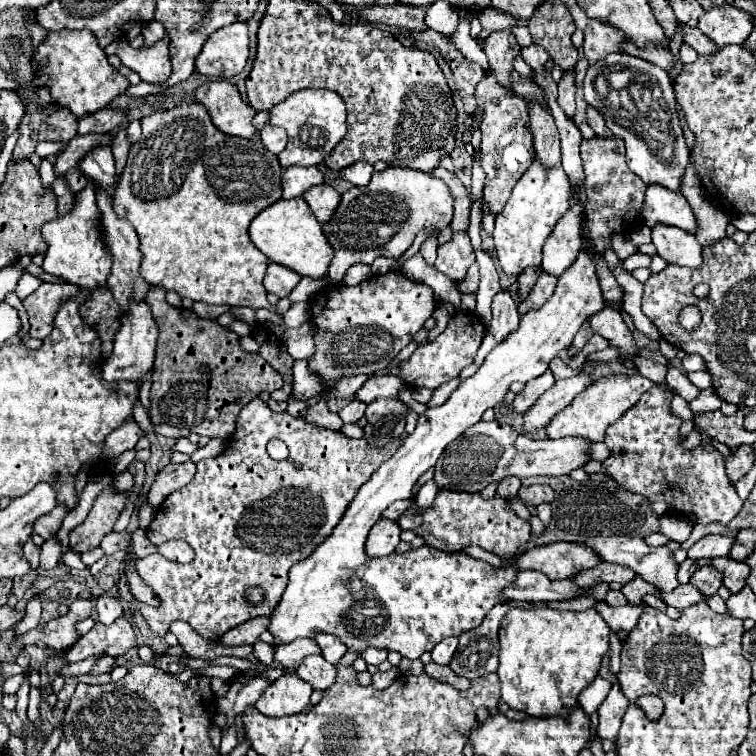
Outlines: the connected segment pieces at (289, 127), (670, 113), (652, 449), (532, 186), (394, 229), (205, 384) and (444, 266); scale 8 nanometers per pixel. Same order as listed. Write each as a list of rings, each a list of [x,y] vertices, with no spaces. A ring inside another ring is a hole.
[[[301,89],[269,109],[269,125],[283,127],[291,137],[291,149],[295,149],[295,153],[291,151],[291,163],[281,165],[283,169],[291,165],[319,165],[347,131],[345,103],[335,91],[329,89]]]
[[[613,53],[609,57],[605,57],[603,61],[597,61],[593,65],[589,65],[585,81],[583,81],[583,91],[585,91],[585,101],[589,107],[597,109],[603,117],[607,127],[625,141],[627,147],[627,165],[629,169],[639,175],[645,183],[659,183],[659,185],[667,185],[669,189],[679,191],[681,185],[681,177],[685,173],[687,161],[689,161],[689,149],[685,143],[685,135],[683,129],[679,125],[679,115],[675,109],[675,91],[673,91],[673,83],[667,75],[667,71],[663,71],[661,67],[643,61],[639,57],[631,57],[625,53]],[[613,71],[637,71],[643,73],[643,83],[647,83],[647,89],[651,89],[651,103],[645,105],[643,109],[647,109],[647,113],[643,113],[637,103],[633,101],[633,97],[629,95],[629,99],[607,99],[607,95],[601,95],[595,85],[597,79],[605,79],[605,75],[613,73]]]
[[[659,387],[649,389],[621,415],[621,419],[609,425],[605,445],[611,455],[601,461],[601,465],[617,485],[643,495],[659,517],[679,513],[693,525],[727,525],[741,511],[743,501],[725,473],[725,459],[711,443],[699,445],[693,451],[685,447],[687,439],[679,433],[683,419],[671,413],[671,399],[671,391],[663,391]]]
[[[533,161],[531,169],[513,187],[511,199],[495,219],[495,251],[499,265],[505,275],[519,277],[527,267],[539,267],[543,257],[543,243],[553,233],[557,221],[569,209],[571,187],[567,185],[567,175],[563,169],[543,169],[539,161]]]
[[[389,167],[383,173],[373,173],[369,185],[365,187],[351,187],[341,195],[341,203],[335,209],[333,217],[327,223],[321,223],[323,233],[333,247],[333,259],[329,265],[329,277],[333,283],[341,283],[345,271],[355,265],[355,263],[365,263],[371,265],[377,257],[401,257],[413,243],[415,235],[421,229],[435,229],[439,233],[443,227],[449,225],[453,217],[453,197],[447,189],[447,185],[429,173],[423,171],[413,171],[413,169],[399,169],[399,167]]]
[[[153,287],[147,297],[159,327],[157,359],[151,375],[149,417],[153,431],[165,437],[197,433],[209,439],[229,439],[235,433],[237,415],[261,391],[283,387],[283,377],[259,355],[241,349],[239,335],[217,321],[197,317],[187,309],[175,309],[165,301],[165,289]]]
[[[465,231],[453,233],[451,241],[443,243],[437,253],[439,257],[435,261],[435,269],[447,275],[455,283],[465,279],[469,265],[475,261],[475,253],[473,253],[469,235]]]

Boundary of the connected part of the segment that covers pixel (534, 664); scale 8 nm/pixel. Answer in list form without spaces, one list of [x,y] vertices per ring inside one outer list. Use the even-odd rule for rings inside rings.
[[[547,605],[543,607],[511,607],[501,621],[499,629],[499,669],[497,675],[501,679],[501,699],[517,711],[525,711],[533,717],[549,717],[559,713],[561,709],[579,707],[579,693],[589,687],[597,673],[603,655],[609,649],[611,629],[597,609],[585,611],[557,611]]]

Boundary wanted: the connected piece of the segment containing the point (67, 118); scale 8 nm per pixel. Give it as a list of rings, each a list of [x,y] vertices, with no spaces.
[[[59,109],[41,123],[37,137],[39,141],[67,143],[71,137],[75,137],[75,133],[77,133],[77,117],[69,109]]]

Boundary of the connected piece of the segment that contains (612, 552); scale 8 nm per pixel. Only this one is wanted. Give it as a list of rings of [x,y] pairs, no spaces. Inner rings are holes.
[[[595,535],[595,537],[587,537],[585,541],[581,541],[581,545],[593,549],[601,561],[609,561],[609,563],[619,563],[625,567],[631,567],[635,573],[639,573],[647,583],[655,585],[657,589],[663,591],[671,591],[675,589],[677,583],[677,563],[671,557],[671,551],[667,547],[647,547],[647,543],[639,537],[627,537],[627,535]],[[675,563],[675,565],[673,565]]]

